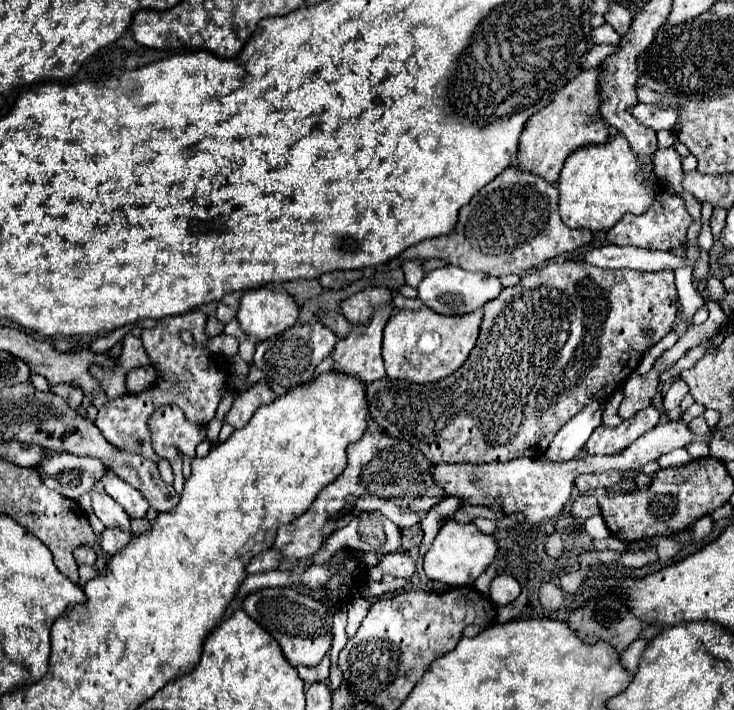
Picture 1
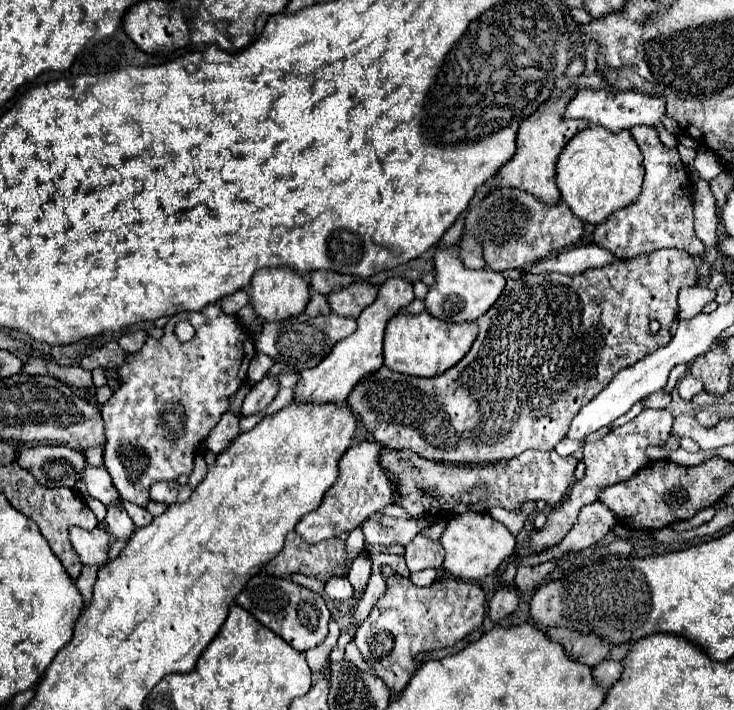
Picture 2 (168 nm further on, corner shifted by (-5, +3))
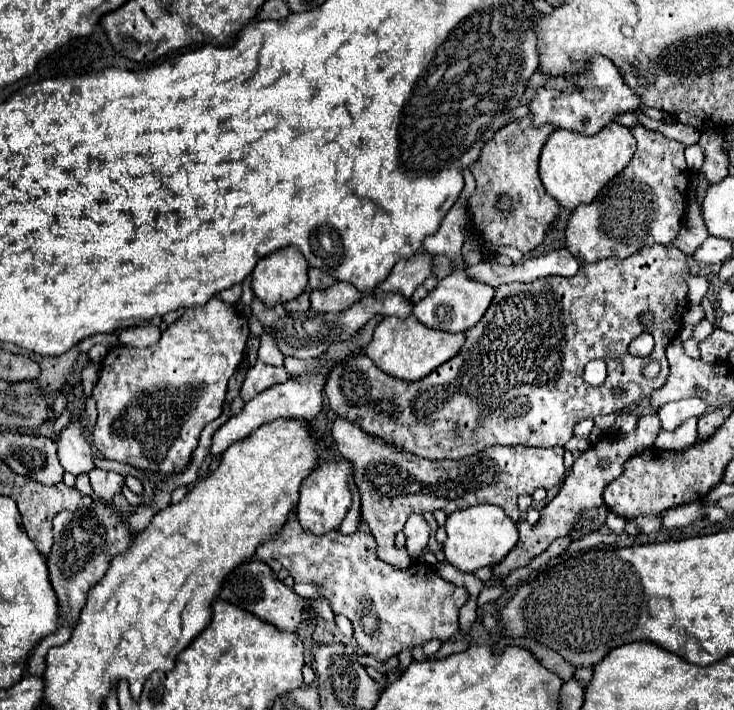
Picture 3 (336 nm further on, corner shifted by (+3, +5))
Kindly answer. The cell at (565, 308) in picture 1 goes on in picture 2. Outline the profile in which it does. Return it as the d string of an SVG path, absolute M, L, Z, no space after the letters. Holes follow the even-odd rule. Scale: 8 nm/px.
M677 248L657 250L647 256L637 256L631 260L619 260L611 266L591 268L591 270L585 270L585 272L573 274L573 276L551 272L551 274L539 276L539 280L535 280L535 274L525 272L517 280L509 278L499 300L481 318L477 318L477 324L479 324L477 340L473 342L471 350L461 358L461 362L457 362L445 374L439 374L433 378L413 378L413 376L397 374L383 366L381 370L363 378L349 394L347 402L377 442L381 442L383 446L395 448L395 450L413 450L421 458L429 458L429 460L437 460L437 462L457 462L457 464L499 462L499 460L511 460L525 450L553 450L565 438L569 422L579 412L579 408L583 408L589 400L593 400L593 396L597 396L597 392L601 392L619 370L633 366L637 360L645 358L649 352L655 352L657 348L669 344L669 340L671 340L669 328L677 316L677 292L685 286L695 284L695 272L697 272L697 268L693 264L691 254L687 254L685 250L677 250ZM651 320L659 320L659 324L661 324L661 330L657 334L649 332Z

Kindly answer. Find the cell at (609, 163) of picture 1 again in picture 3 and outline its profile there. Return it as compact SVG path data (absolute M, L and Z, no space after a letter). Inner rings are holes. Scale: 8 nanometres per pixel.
M609 122L607 128L599 130L593 136L579 136L577 132L555 130L543 150L539 162L539 178L549 196L553 196L561 206L573 210L579 204L589 204L599 190L615 178L633 158L635 154L635 138L631 136L629 128Z

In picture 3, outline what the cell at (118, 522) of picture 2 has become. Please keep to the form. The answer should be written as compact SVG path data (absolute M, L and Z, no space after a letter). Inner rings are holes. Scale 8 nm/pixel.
M91 470L91 486L97 498L101 498L103 502L111 502L113 494L119 494L123 488L123 476L117 472L109 472L109 470Z

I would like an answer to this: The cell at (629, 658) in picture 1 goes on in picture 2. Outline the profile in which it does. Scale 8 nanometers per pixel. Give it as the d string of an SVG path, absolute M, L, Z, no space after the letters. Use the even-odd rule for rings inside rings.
M603 660L601 664L597 664L597 668L593 668L595 680L605 688L613 686L621 678L621 674L623 674L623 662L621 660Z

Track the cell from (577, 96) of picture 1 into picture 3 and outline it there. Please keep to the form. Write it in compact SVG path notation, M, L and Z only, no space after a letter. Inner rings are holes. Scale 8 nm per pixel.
M529 116L523 120L515 120L501 128L481 150L481 156L473 164L473 176L477 188L469 198L469 212L473 216L475 230L489 240L493 246L513 246L523 254L531 252L545 238L547 228L559 216L559 204L553 196L549 196L539 180L539 152L553 132L553 126L535 128L529 122ZM501 196L509 196L513 200L513 210L505 214L503 210L493 210L493 204Z

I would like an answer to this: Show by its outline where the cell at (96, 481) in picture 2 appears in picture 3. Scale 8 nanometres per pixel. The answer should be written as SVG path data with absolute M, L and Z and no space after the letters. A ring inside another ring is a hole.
M79 420L71 422L61 432L57 440L57 454L59 454L59 462L65 468L65 472L71 472L73 476L95 468L91 446L87 442L87 436Z

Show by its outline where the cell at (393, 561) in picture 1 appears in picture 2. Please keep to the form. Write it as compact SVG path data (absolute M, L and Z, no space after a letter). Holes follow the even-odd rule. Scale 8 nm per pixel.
M417 534L413 538L413 542L409 542L405 546L403 558L405 558L407 568L411 572L419 572L419 570L425 570L425 568L439 568L441 560L443 560L443 552L441 552L439 544Z

